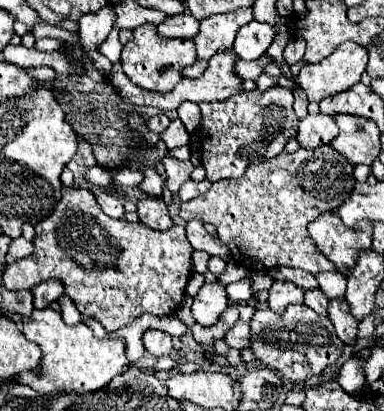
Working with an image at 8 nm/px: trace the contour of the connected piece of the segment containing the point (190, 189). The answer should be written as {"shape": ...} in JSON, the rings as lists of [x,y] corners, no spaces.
{"shape":[[[189,179],[189,181],[179,189],[179,199],[181,199],[181,201],[191,201],[191,199],[207,193],[209,187],[211,187],[211,183],[209,183],[207,179],[201,181],[201,183],[195,183],[195,181]]]}

